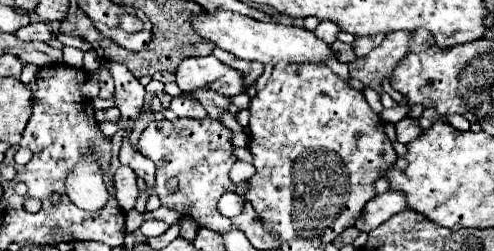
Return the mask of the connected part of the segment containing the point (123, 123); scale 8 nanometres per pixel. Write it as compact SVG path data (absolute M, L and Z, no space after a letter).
M107 62L105 66L115 80L115 108L121 110L121 118L117 122L99 122L99 130L111 138L117 130L131 130L145 104L145 88L123 64Z

